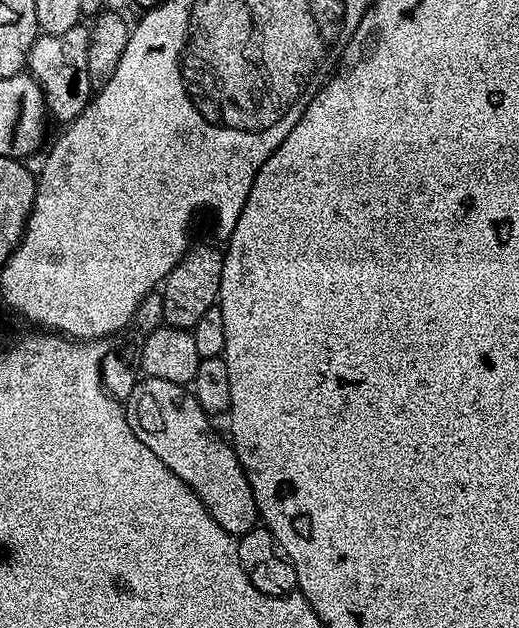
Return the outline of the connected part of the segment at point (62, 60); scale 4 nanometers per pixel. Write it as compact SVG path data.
M77 25L74 29L66 29L66 33L62 33L61 35L40 33L37 34L34 45L28 54L27 70L30 72L32 78L38 81L38 85L42 89L44 104L48 106L49 116L53 120L57 119L60 125L67 125L72 120L77 119L88 108L88 101L94 94L90 77L84 70L84 59L88 55L89 34L89 28L84 25Z

